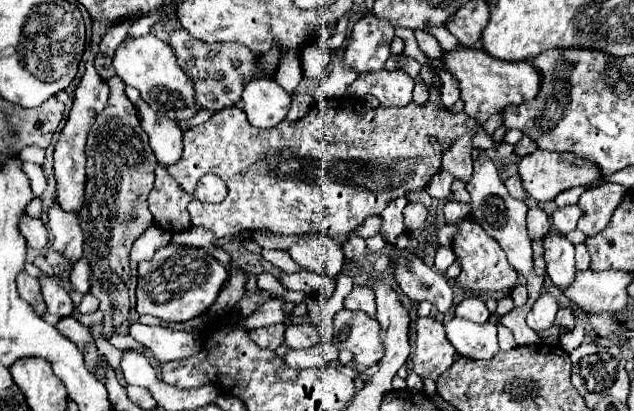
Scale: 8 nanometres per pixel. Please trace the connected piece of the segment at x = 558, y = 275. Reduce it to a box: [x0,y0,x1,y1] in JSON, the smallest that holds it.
[545,231,575,287]

